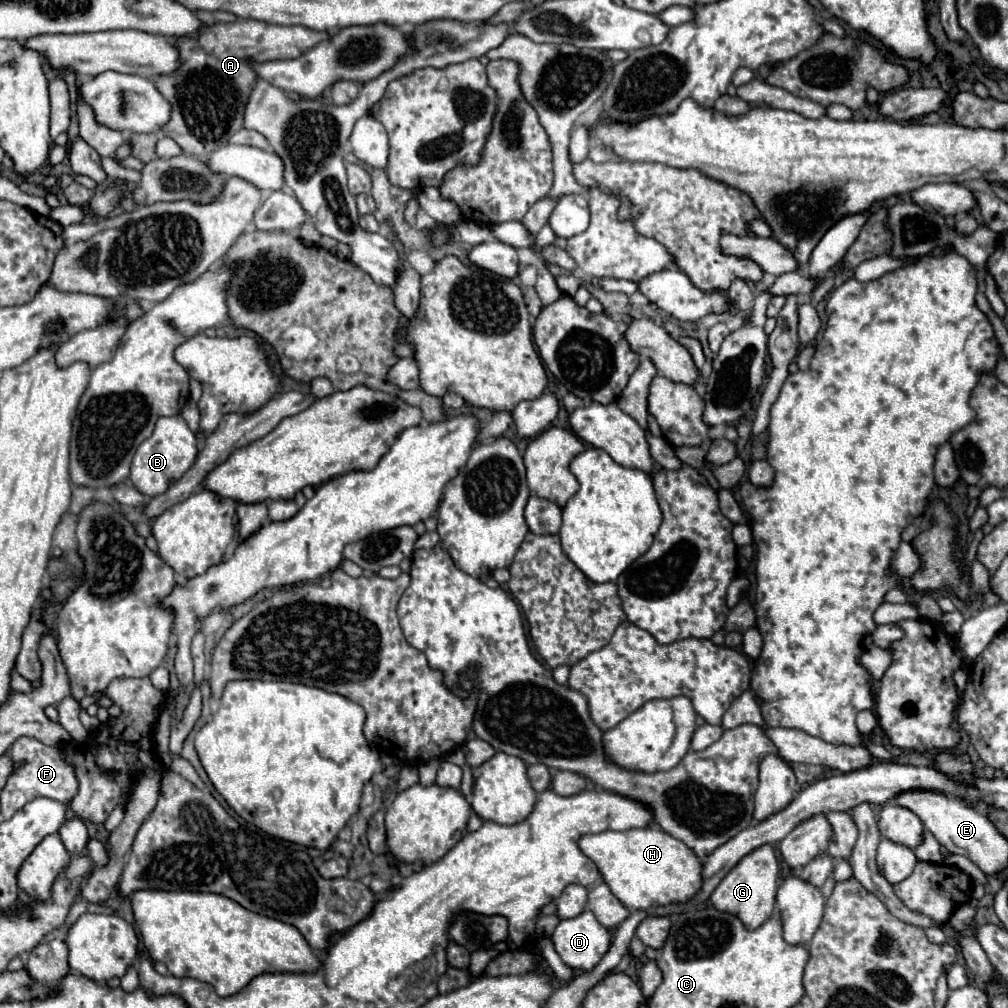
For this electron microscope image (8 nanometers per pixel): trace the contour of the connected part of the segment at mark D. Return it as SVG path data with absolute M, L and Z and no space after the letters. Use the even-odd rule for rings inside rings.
M584 910L580 916L560 920L552 934L552 942L560 958L580 972L590 972L610 948L610 932Z

